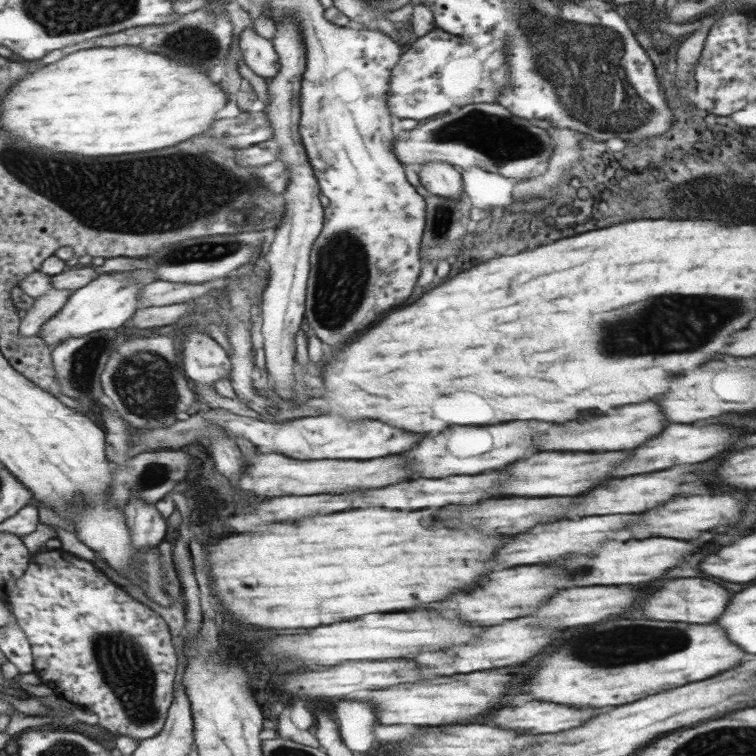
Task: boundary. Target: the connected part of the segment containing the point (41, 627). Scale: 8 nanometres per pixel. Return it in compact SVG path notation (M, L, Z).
M52 549L49 551L39 551L33 555L33 559L28 569L28 573L24 575L18 586L11 592L10 602L13 603L13 612L18 618L18 622L22 628L28 633L30 642L32 642L32 650L36 659L36 674L40 676L42 683L48 687L54 688L58 692L58 696L64 696L72 702L80 702L86 704L88 710L94 710L96 714L102 716L102 726L110 728L112 732L118 732L120 736L131 736L140 740L157 737L165 730L168 722L168 714L170 714L176 696L176 678L178 678L178 668L180 668L180 658L178 652L174 648L174 640L172 640L172 632L168 622L160 616L158 612L146 606L131 596L126 590L123 590L120 585L114 580L110 580L106 576L104 570L100 570L92 561L66 552L62 549Z

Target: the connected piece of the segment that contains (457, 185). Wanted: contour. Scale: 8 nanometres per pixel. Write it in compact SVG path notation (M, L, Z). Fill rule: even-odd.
M424 163L419 166L418 174L429 194L454 200L463 194L462 174L448 163Z

